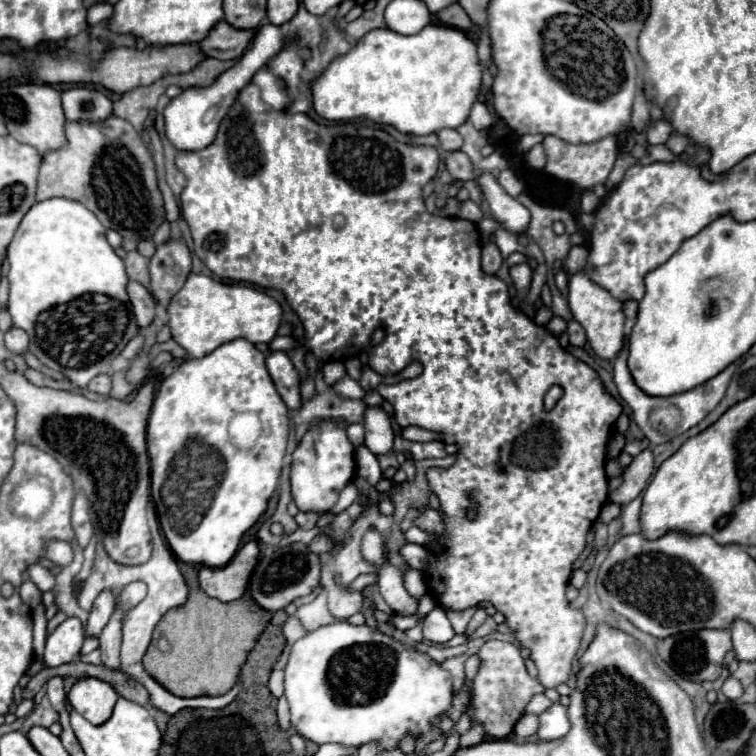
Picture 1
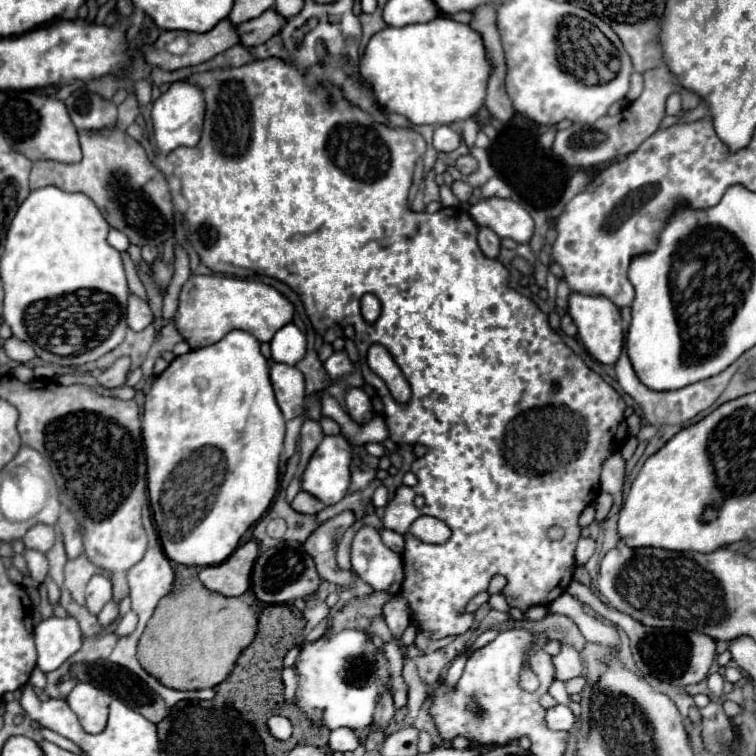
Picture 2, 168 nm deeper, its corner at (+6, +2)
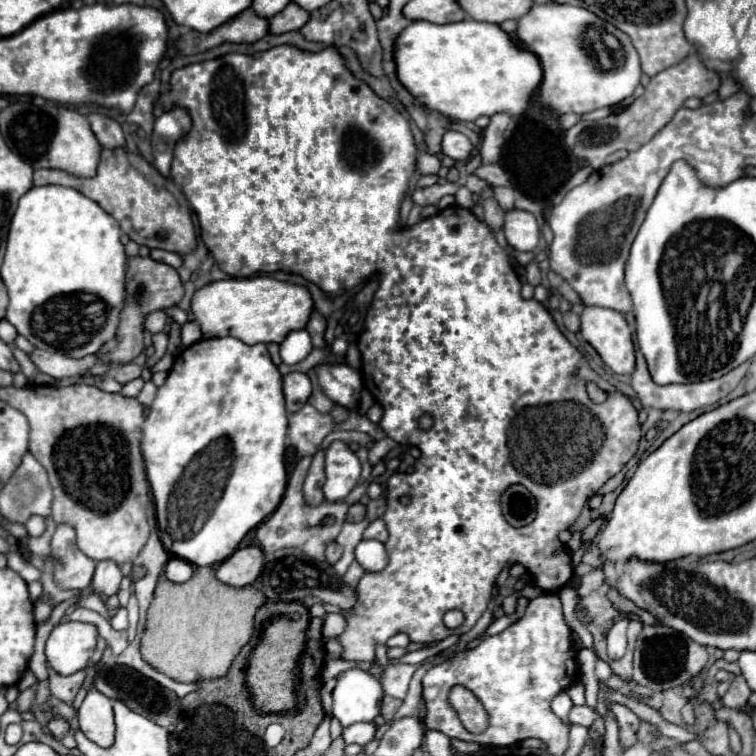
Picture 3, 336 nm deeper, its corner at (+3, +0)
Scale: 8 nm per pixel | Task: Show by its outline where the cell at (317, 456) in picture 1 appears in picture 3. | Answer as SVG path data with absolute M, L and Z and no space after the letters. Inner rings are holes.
M332 442L326 450L326 484L324 498L328 502L344 500L350 490L358 484L360 460L348 448L346 442Z

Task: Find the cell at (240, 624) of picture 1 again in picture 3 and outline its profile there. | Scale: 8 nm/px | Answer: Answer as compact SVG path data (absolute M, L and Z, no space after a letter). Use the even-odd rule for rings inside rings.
M196 566L194 574L188 582L176 584L166 578L160 578L156 586L156 594L152 606L148 608L148 628L142 634L142 654L144 660L160 670L162 674L170 676L176 682L198 682L198 680L214 680L228 672L232 660L240 652L240 648L250 642L254 632L254 616L256 610L264 604L264 592L260 590L258 582L244 588L224 586L216 578L214 566Z

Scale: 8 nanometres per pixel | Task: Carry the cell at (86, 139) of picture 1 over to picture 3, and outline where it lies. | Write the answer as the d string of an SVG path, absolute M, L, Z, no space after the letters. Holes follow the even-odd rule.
M102 150L98 174L94 178L76 178L62 170L42 168L34 172L34 186L60 184L70 186L106 210L112 218L118 220L120 228L138 244L150 248L162 248L176 252L180 256L196 250L196 234L192 224L192 214L184 194L176 188L174 182L160 176L160 172L150 166L142 156L130 154L128 150Z

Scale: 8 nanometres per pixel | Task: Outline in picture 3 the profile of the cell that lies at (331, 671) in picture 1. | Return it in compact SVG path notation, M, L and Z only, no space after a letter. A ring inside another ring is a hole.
M352 668L338 676L338 684L332 692L332 716L336 716L342 726L372 722L380 714L380 702L380 682L368 672Z

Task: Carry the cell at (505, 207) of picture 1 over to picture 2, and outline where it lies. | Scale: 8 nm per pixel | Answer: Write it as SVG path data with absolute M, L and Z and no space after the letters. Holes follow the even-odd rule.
M493 196L477 202L473 208L469 208L469 214L479 226L493 228L499 238L511 238L519 244L525 244L533 236L533 218L521 204L513 200Z

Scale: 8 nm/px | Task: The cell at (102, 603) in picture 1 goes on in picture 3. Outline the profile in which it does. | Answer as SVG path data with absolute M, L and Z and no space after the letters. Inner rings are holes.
M98 562L96 572L92 578L92 588L94 592L104 592L106 596L112 596L118 592L122 580L122 570L116 566L116 562Z

